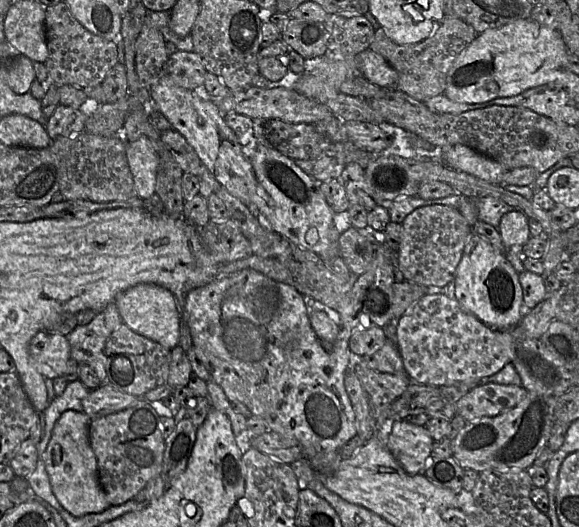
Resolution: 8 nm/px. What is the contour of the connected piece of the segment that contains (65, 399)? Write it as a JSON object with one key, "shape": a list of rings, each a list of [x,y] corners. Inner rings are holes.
{"shape":[[[78,379],[69,382],[63,394],[56,396],[45,409],[45,428],[41,440],[50,440],[52,430],[61,414],[68,410],[83,412],[83,400],[88,396],[88,388]]]}

